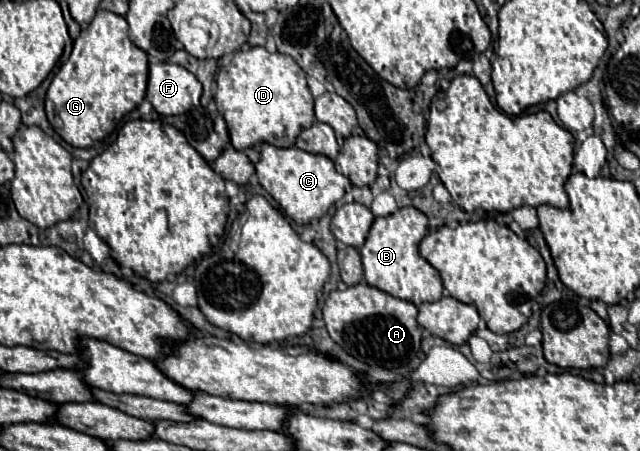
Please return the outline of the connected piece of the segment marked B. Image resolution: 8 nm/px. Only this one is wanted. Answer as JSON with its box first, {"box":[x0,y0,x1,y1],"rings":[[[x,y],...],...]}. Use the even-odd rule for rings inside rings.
{"box":[360,206,444,306],"rings":[[[412,206],[402,208],[392,216],[376,218],[370,228],[370,236],[366,238],[366,244],[360,250],[364,280],[374,288],[394,298],[408,300],[416,306],[420,306],[422,302],[438,302],[444,290],[442,278],[418,252],[418,244],[424,238],[426,228],[428,228],[426,216]]]}

